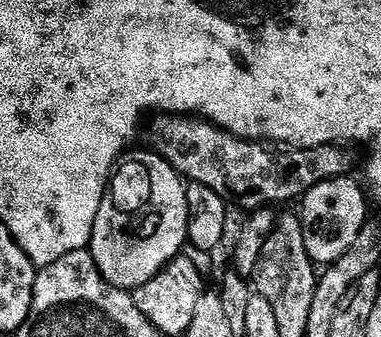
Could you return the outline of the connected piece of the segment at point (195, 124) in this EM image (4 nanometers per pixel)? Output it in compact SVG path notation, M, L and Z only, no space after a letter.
M157 114L148 121L148 124L149 140L153 143L150 144L152 151L163 157L186 181L210 187L219 198L225 200L226 205L234 209L237 207L245 208L244 210L256 210L285 204L288 200L300 201L312 188L319 186L319 182L349 176L352 173L353 163L357 160L352 147L340 144L328 144L318 148L278 150L265 142L243 140L240 136L232 136L224 128L218 128L217 125L210 124L209 121L192 114Z

